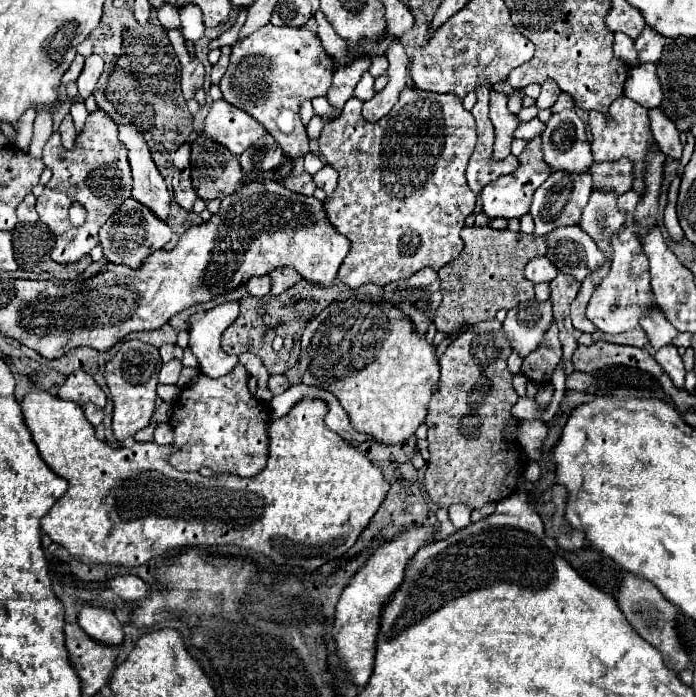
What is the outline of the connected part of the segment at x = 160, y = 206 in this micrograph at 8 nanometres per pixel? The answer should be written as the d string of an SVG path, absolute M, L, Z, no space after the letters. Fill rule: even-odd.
M117 125L119 139L129 151L129 165L133 171L133 199L149 207L161 221L169 215L171 193L163 175L157 171L145 139L133 125Z

